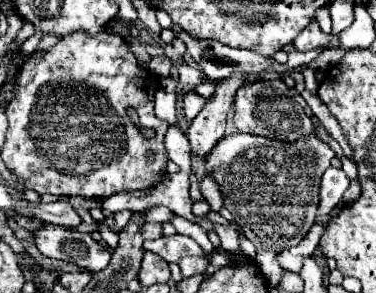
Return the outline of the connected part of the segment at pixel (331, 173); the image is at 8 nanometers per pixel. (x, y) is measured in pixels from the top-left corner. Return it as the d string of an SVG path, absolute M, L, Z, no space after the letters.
M329 168L323 174L323 182L321 182L321 202L319 202L319 210L317 210L315 222L323 224L323 226L329 224L329 212L331 212L333 206L337 206L341 202L343 192L347 190L349 184L349 178L339 168Z

